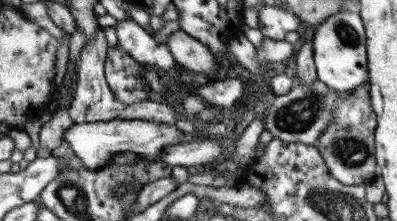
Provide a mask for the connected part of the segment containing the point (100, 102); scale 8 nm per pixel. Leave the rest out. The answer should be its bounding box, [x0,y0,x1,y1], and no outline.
[67,28,175,124]

